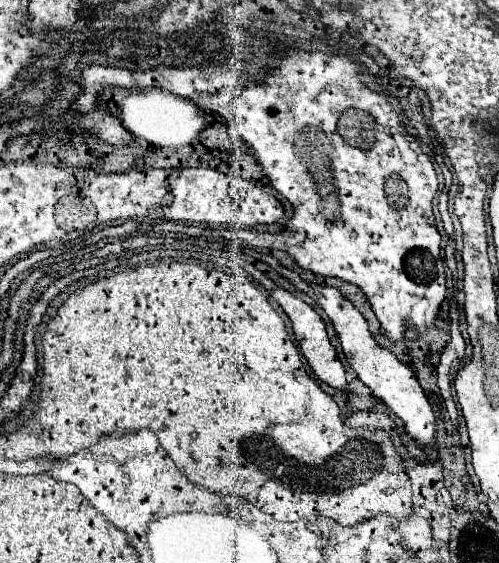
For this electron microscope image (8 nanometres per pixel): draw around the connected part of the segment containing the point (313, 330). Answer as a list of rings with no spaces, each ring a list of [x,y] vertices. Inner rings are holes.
[[[283,288],[271,290],[271,296],[279,302],[279,306],[283,308],[283,312],[289,316],[291,326],[293,326],[293,334],[295,334],[295,338],[297,338],[297,342],[299,342],[299,348],[301,348],[303,356],[307,358],[309,366],[313,368],[313,372],[317,374],[317,378],[323,380],[323,382],[327,382],[329,386],[333,386],[333,388],[337,388],[337,390],[343,390],[343,388],[347,386],[345,368],[343,368],[341,360],[337,358],[335,348],[333,348],[331,342],[329,342],[329,336],[327,336],[327,330],[325,330],[325,322],[321,320],[321,316],[319,316],[307,302],[303,302],[301,298],[293,296],[291,292],[287,292],[287,290],[283,290]]]

